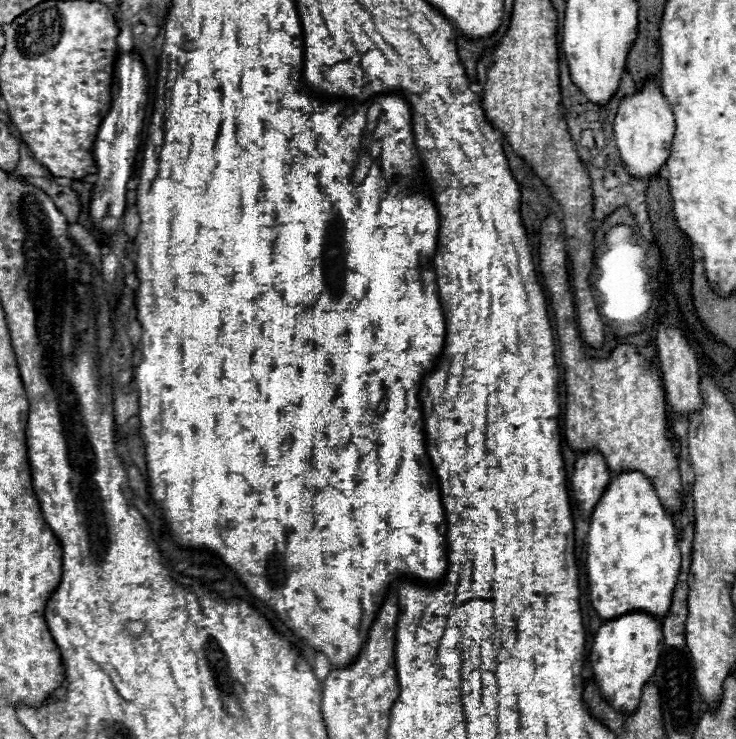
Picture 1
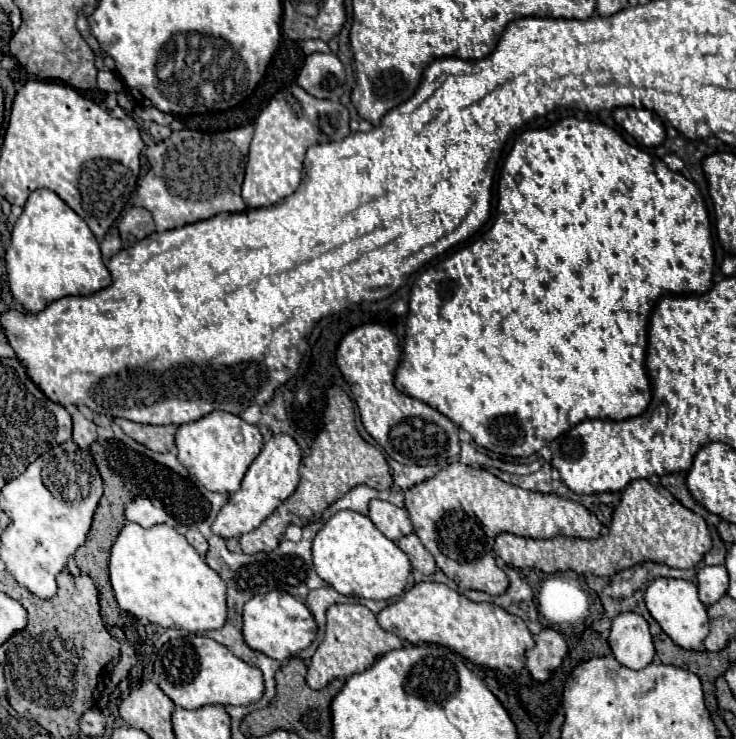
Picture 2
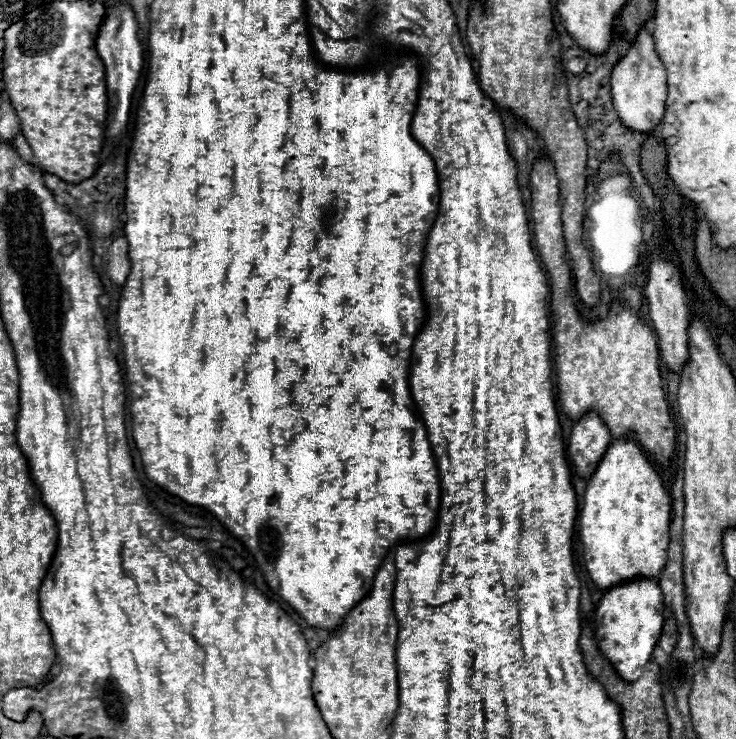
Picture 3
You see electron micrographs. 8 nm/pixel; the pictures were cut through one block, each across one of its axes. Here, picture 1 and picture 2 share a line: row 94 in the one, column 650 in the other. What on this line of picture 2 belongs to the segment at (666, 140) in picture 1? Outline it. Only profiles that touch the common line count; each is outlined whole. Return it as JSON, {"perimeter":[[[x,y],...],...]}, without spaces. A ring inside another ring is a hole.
{"perimeter":[[[622,612],[614,618],[608,642],[614,658],[632,670],[646,668],[656,656],[648,622],[634,612]]]}

